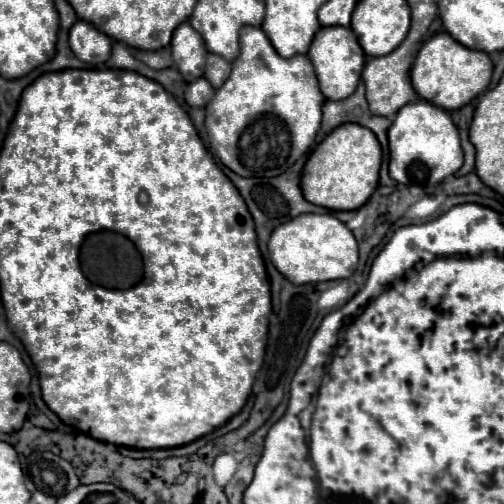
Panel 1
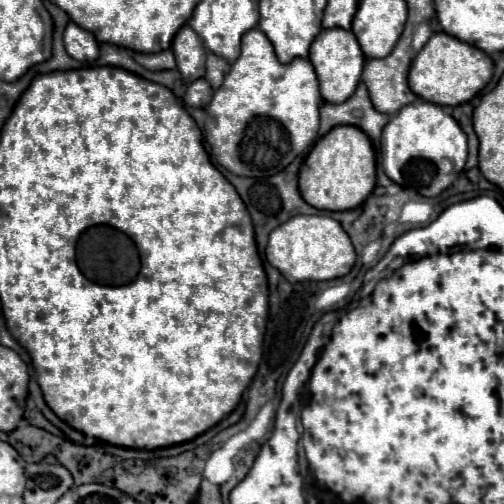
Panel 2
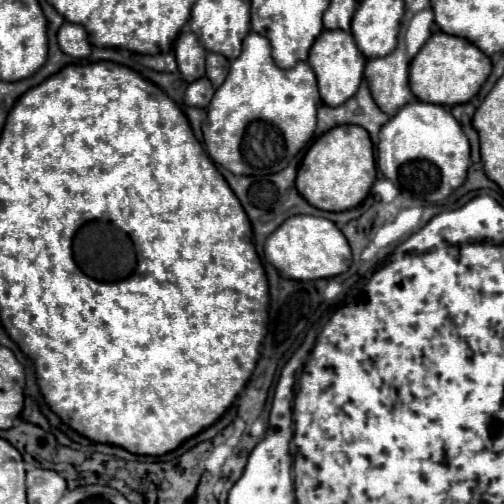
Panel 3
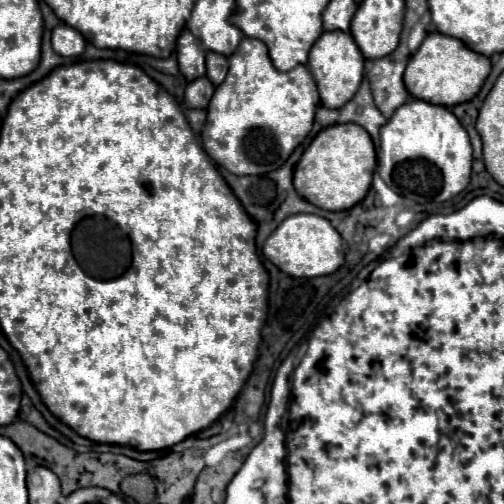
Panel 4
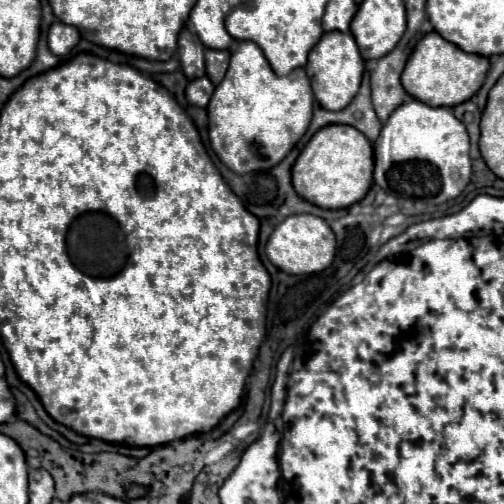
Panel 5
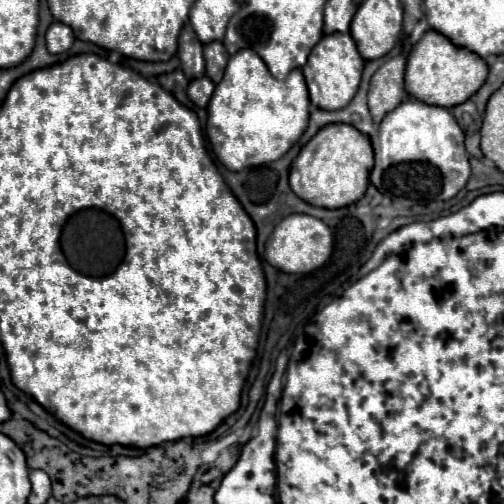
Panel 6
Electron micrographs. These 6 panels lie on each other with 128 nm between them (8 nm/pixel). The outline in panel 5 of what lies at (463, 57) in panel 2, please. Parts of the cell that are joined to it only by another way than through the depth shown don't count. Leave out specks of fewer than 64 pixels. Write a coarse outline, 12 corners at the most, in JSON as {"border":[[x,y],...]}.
{"border":[[428,32],[404,90],[428,106],[458,106],[486,80],[488,58]]}

